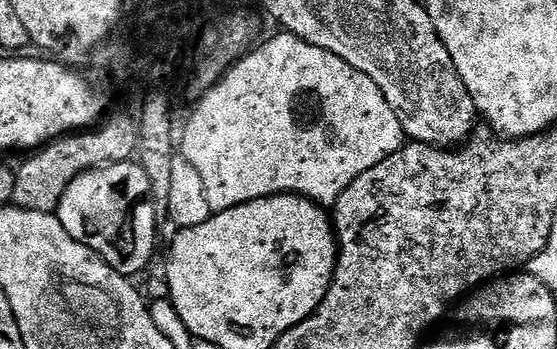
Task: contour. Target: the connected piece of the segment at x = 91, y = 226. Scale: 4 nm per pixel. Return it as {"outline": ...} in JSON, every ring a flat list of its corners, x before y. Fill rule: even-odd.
{"outline":[[135,161,86,170,78,175,70,188,66,188,55,215,74,240,86,244,86,248,98,254,119,274,133,276,142,273,156,250,158,223,150,182,146,172]]}

